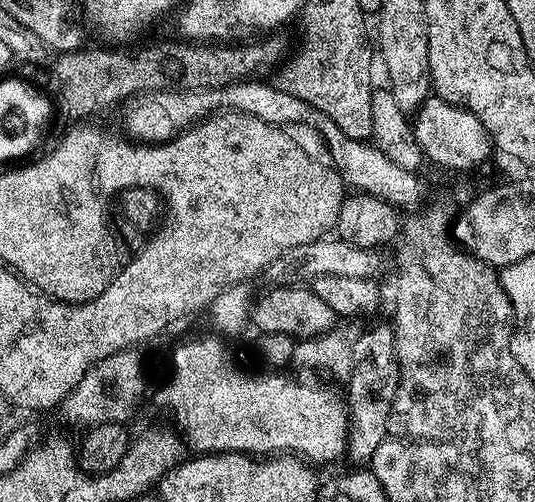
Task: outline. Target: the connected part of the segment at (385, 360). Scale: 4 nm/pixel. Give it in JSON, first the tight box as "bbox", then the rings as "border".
{"bbox":[347,324,400,461],"border":[[[389,324],[365,328],[355,342],[354,372],[347,381],[347,404],[351,416],[353,412],[353,429],[348,429],[347,446],[355,459],[372,461],[375,450],[379,450],[379,442],[383,442],[387,426],[391,422],[400,377],[394,329]]]}

